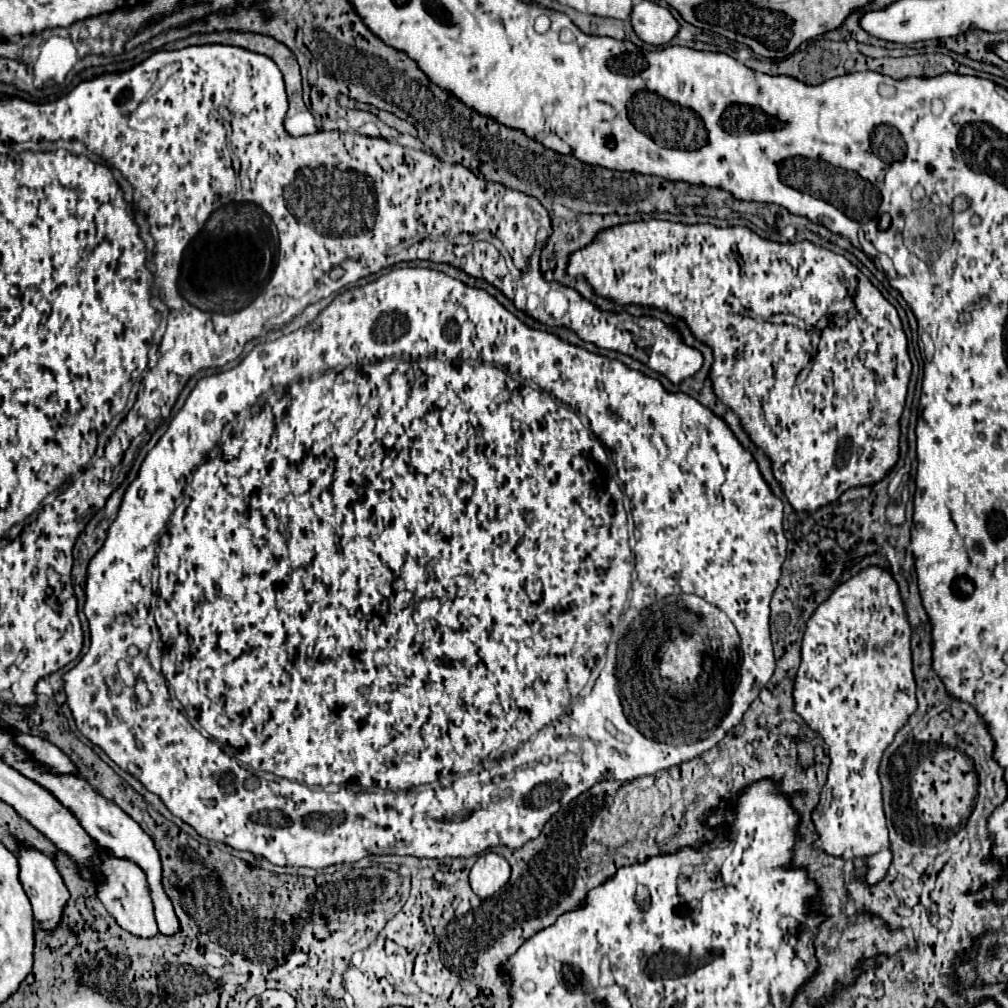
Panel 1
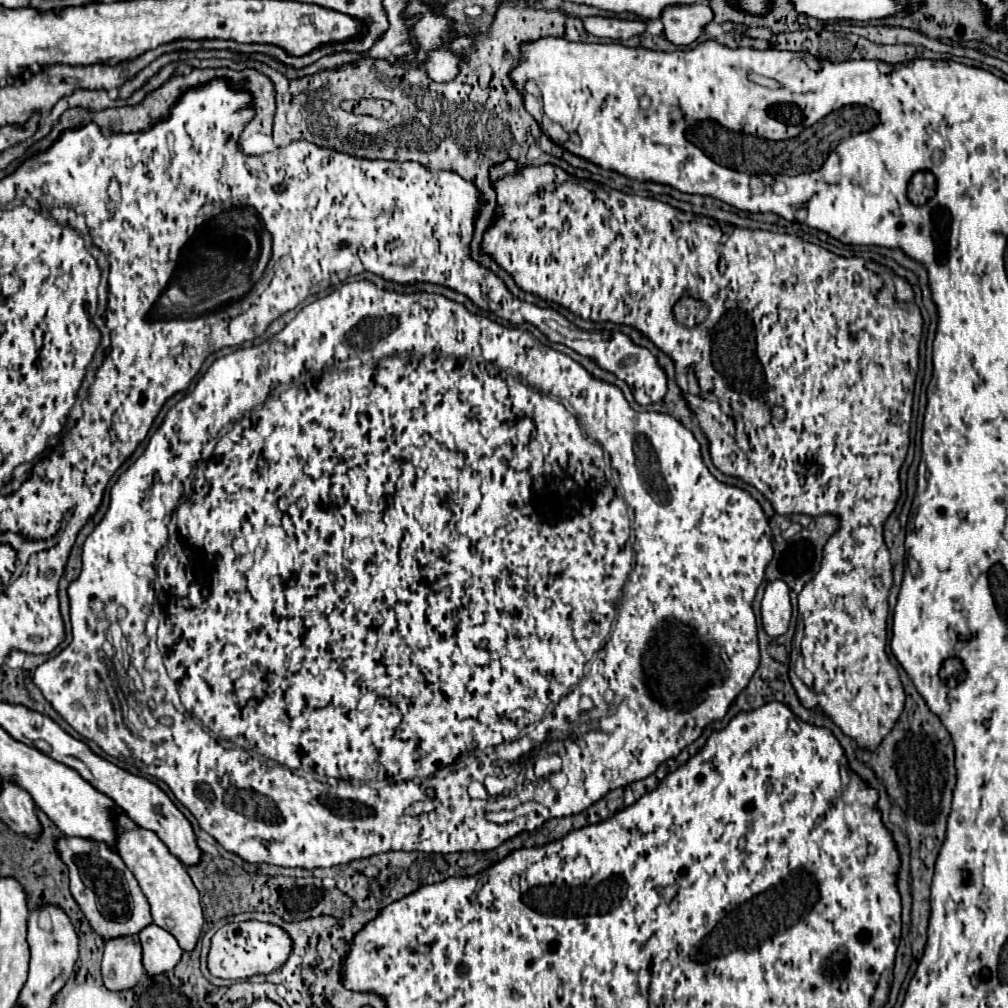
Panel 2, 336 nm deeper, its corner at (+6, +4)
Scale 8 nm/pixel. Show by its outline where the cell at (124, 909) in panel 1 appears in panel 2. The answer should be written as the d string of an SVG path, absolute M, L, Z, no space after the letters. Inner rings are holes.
M138 935L108 939L102 959L104 985L110 991L130 989L144 975L142 965L142 945L138 945Z

